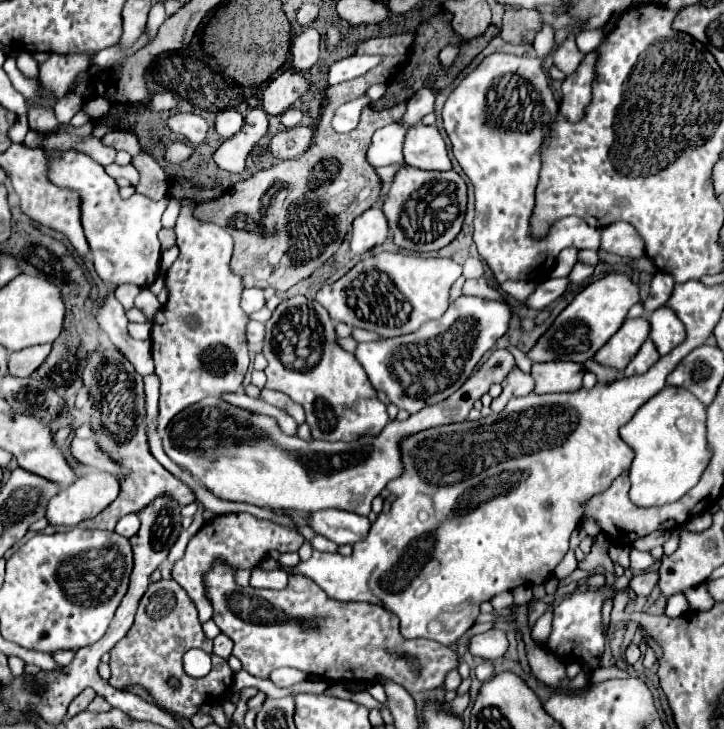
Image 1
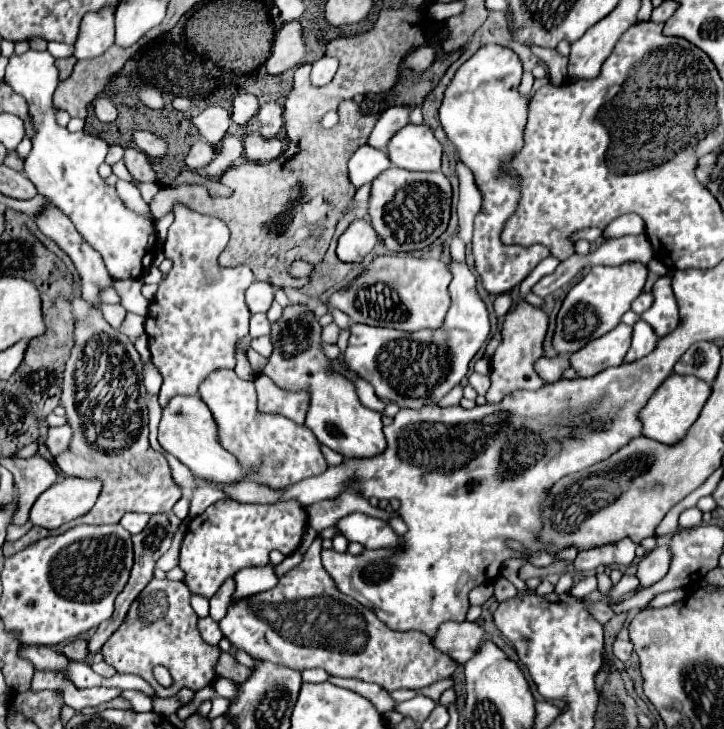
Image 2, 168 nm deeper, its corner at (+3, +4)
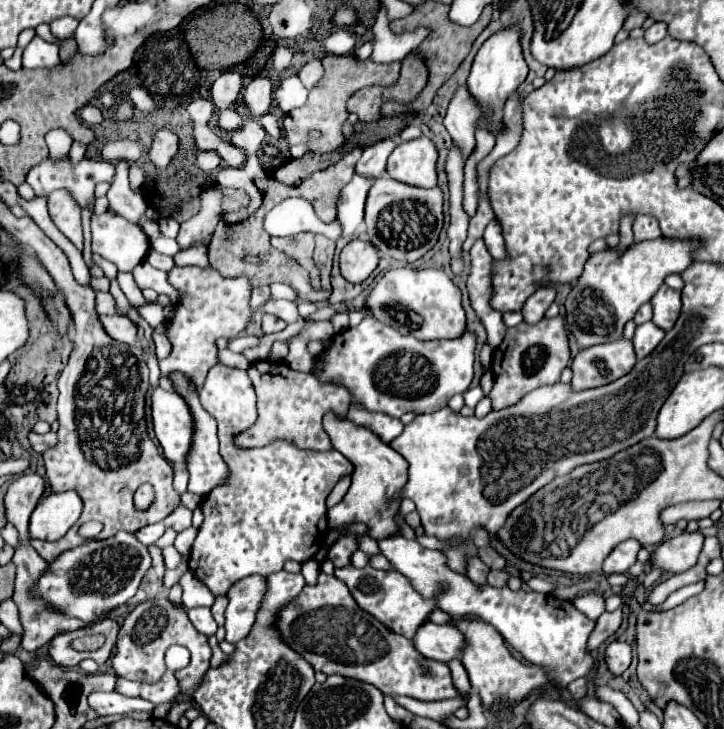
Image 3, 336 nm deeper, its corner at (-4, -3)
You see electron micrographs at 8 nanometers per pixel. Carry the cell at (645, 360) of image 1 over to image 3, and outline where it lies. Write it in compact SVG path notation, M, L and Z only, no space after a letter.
M653 321L639 325L635 329L635 335L633 335L633 345L635 345L637 359L643 359L645 355L649 355L661 343L663 337L665 337L665 331L659 329Z

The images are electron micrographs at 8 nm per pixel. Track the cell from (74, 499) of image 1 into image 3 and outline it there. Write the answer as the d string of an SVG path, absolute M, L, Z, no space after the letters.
M73 491L65 493L49 493L43 497L29 519L29 535L31 539L57 541L61 539L69 527L81 515L81 497Z

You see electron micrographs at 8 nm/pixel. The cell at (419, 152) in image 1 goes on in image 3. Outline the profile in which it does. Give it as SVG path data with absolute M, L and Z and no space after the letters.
M427 137L399 143L387 161L387 175L423 189L437 185L437 149Z

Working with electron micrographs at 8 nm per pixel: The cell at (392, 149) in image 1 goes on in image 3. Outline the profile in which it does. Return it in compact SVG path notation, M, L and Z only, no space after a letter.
M353 177L349 185L345 185L337 199L337 221L341 225L341 237L349 237L355 233L355 229L363 223L363 209L365 209L365 197L373 181L367 181L363 177Z

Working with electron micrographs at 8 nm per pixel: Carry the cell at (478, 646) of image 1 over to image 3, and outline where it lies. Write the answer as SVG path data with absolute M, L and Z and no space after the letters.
M429 621L417 629L411 643L423 657L441 663L461 657L461 649L465 647L465 639L461 637L461 631L457 631L451 625L437 625Z

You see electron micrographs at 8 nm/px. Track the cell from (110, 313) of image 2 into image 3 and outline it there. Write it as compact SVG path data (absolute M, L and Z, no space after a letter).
M95 291L97 293L97 311L99 313L115 313L115 299L107 291Z

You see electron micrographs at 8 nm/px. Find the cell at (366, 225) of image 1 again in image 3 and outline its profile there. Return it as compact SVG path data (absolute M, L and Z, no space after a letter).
M353 239L343 247L339 263L341 275L349 283L363 283L375 271L379 263L379 253L371 241Z

